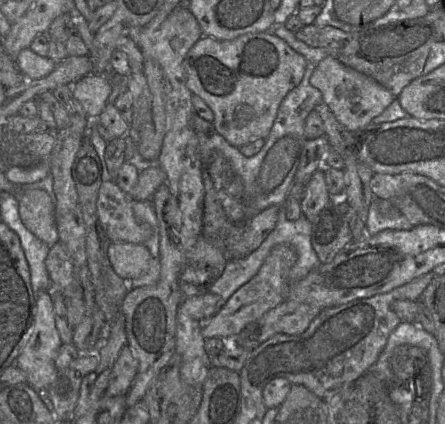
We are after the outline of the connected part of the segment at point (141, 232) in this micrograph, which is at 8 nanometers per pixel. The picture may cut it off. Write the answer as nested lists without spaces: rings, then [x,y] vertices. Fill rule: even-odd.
[[[103,181],[97,198],[100,224],[111,243],[144,244],[152,235],[152,228],[140,223],[129,196],[114,181]]]

